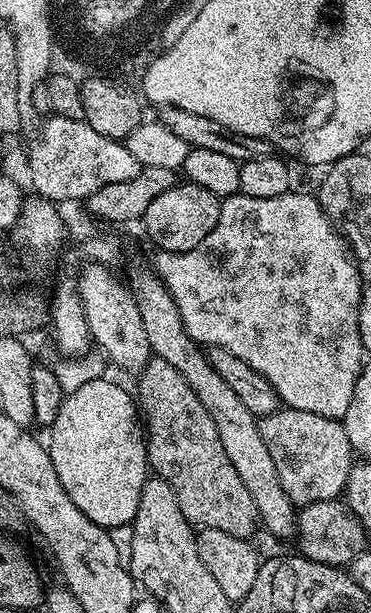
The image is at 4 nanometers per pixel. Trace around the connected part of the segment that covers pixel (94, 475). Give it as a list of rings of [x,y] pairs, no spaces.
[[[110,377],[94,378],[85,384],[81,384],[81,388],[70,391],[64,397],[63,403],[60,404],[60,411],[57,412],[56,419],[53,420],[49,427],[51,433],[51,442],[46,443],[48,452],[51,453],[53,460],[53,469],[57,471],[57,480],[61,480],[61,488],[65,488],[65,492],[69,492],[69,500],[73,500],[73,504],[77,504],[77,508],[81,508],[81,512],[85,512],[85,516],[89,516],[89,520],[93,520],[93,524],[104,528],[112,528],[119,525],[132,523],[135,520],[137,512],[137,504],[141,500],[141,488],[146,484],[149,477],[149,463],[147,460],[147,444],[145,441],[145,430],[141,425],[141,414],[137,409],[136,399],[123,386],[118,386],[115,382],[110,382]]]

